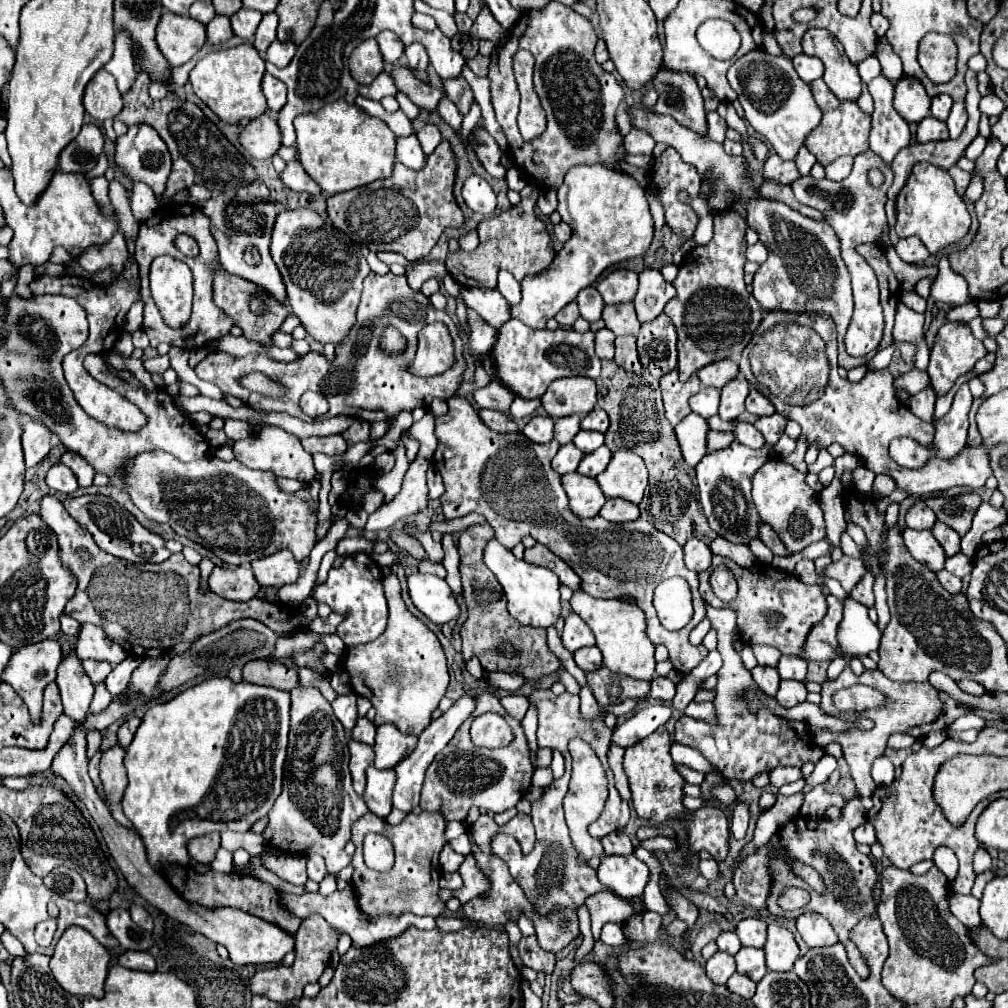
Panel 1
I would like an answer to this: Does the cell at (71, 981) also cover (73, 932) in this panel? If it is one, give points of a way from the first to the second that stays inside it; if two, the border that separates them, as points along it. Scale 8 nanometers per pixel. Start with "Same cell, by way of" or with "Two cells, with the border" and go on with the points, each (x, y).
Same cell, by way of (68, 978)

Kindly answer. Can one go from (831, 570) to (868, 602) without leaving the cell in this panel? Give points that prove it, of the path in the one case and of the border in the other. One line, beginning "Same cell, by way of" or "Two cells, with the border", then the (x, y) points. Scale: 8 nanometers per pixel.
Two cells, with the border (849, 595), (853, 591), (853, 588), (856, 588), (859, 585), (859, 582), (866, 576), (866, 573), (869, 570)

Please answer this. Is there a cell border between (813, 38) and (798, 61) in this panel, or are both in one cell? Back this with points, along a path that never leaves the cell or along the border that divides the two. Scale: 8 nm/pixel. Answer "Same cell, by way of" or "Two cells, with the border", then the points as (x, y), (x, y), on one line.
Two cells, with the border (803, 53), (815, 58), (819, 58), (819, 60), (821, 60), (824, 66), (824, 74), (822, 78)

